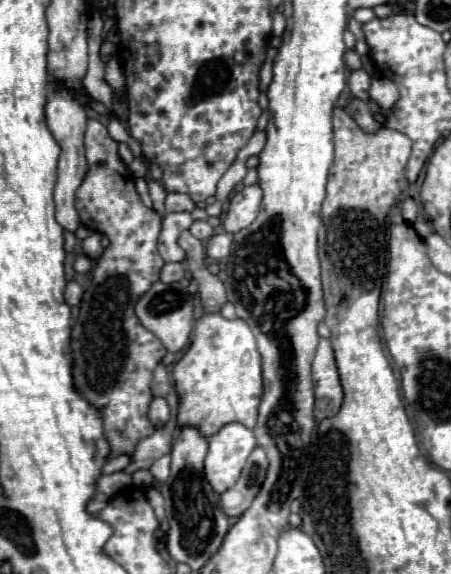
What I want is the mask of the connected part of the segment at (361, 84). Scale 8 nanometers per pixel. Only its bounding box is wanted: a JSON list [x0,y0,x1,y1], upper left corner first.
[347,70,371,100]

